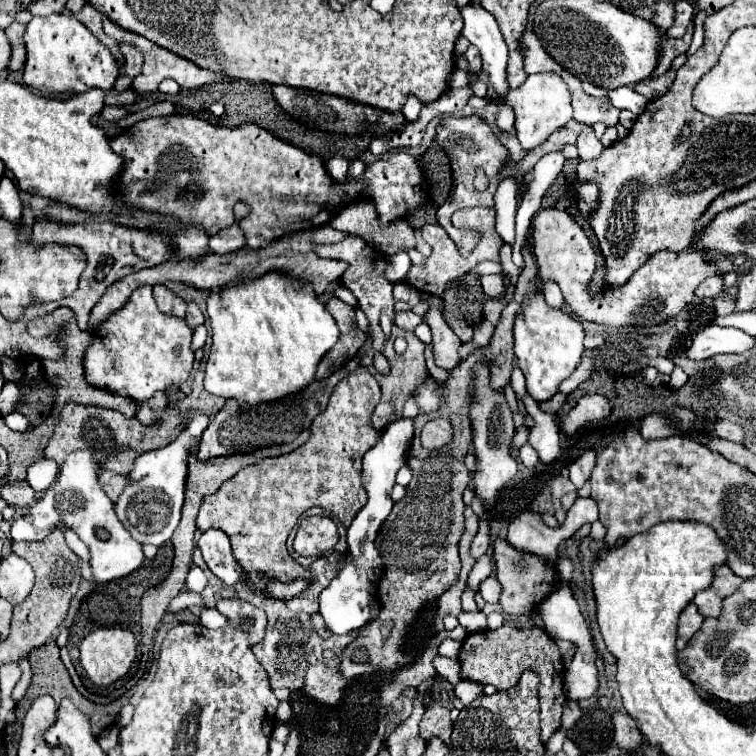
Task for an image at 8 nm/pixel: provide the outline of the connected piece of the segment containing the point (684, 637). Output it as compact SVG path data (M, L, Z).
M689 603L681 615L679 615L679 629L677 629L677 649L683 649L689 639L693 637L693 633L699 631L703 623L703 617L697 613L697 607L693 603Z

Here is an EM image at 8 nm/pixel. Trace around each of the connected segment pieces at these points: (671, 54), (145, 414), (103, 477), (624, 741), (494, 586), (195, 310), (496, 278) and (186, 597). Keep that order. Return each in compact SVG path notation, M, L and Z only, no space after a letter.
M689 25L687 33L683 37L679 37L679 39L667 39L667 37L663 37L661 45L659 45L659 61L657 61L657 67L655 67L655 71L653 71L653 75L649 79L655 79L655 77L667 73L669 67L671 67L671 61L677 55L681 55L681 53L685 53L689 49L691 37L693 37L693 25Z
M157 391L149 401L135 401L135 405L137 405L137 419L145 421L145 425L153 425L155 421L159 421L169 401L163 391Z
M101 471L99 473L99 485L109 495L109 499L115 503L121 495L123 487L127 483L127 475L113 475L113 471Z
M625 711L613 713L613 727L615 727L615 743L619 747L635 749L637 745L641 745L643 735L641 735L641 731L637 731L639 727L633 721L633 717L629 717Z
M491 575L491 577L487 577L487 579L481 583L481 587L479 587L479 593L483 595L483 599L485 599L487 603L497 603L497 599L499 599L499 593L501 593L501 587L499 587L497 579Z
M189 301L189 307L187 307L187 317L189 317L189 325L195 329L197 325L201 325L205 321L199 305L195 301Z
M497 273L497 275L483 275L481 277L481 285L483 285L483 291L489 297L501 297L501 293L505 291L503 275L501 273Z
M181 591L171 603L169 603L169 609L167 609L167 613L177 613L177 611L181 611L181 609L187 609L187 607L191 607L191 605L205 605L203 603L203 599L201 599L201 595L197 595L197 593L191 593L191 591Z

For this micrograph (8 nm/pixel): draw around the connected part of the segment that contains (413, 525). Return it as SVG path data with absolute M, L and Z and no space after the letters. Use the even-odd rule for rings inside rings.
M525 247L525 267L521 269L519 281L515 285L513 301L503 309L501 321L495 325L495 333L487 347L475 349L469 353L469 357L451 371L447 383L449 383L449 399L447 405L441 407L441 411L435 411L433 415L419 415L415 423L415 437L411 443L411 453L407 459L407 465L413 471L413 479L407 485L405 497L395 503L391 515L383 521L381 531L375 539L375 547L379 549L383 557L383 575L377 585L377 599L381 603L381 615L379 619L383 623L367 623L359 629L359 635L343 649L341 663L337 671L343 677L357 677L363 673L371 673L377 667L381 669L395 669L411 659L403 655L403 635L407 631L407 625L415 619L415 613L425 603L435 603L439 595L443 595L453 583L459 579L461 561L459 561L459 539L463 535L463 491L471 481L471 473L465 467L465 455L469 453L473 429L471 429L471 393L469 385L473 383L473 367L475 363L489 363L489 383L493 389L503 389L509 383L511 371L513 371L513 317L519 313L525 297L529 293L539 291L537 289L537 271L535 261L531 257L529 247ZM433 417L447 417L453 423L453 439L447 447L439 451L427 451L419 443L419 431L425 425L425 421L431 421ZM363 649L365 659L357 661L355 651Z

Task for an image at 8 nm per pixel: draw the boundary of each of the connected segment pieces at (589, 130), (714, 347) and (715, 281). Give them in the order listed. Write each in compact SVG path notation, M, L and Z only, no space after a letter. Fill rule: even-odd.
M589 125L583 127L583 131L579 133L575 145L577 145L577 149L579 149L579 159L581 159L581 161L597 159L597 157L601 155L601 151L603 151L601 141L595 137L593 127L589 127Z
M705 325L693 335L691 345L685 351L685 357L691 361L699 361L719 353L743 353L751 349L753 343L755 339L741 329Z
M711 275L711 277L707 277L707 279L695 289L695 295L701 297L701 299L711 299L711 297L715 297L721 289L723 289L723 275Z

